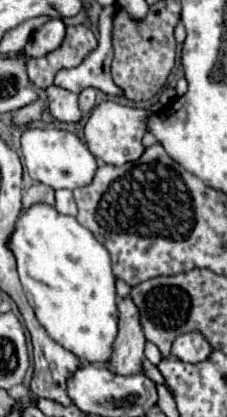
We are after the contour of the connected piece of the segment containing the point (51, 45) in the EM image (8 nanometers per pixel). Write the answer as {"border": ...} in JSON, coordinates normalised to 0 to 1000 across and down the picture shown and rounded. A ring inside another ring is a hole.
{"border":[[[233,43],[207,58],[189,58],[163,77],[145,77],[128,106],[101,115],[101,125],[137,139],[198,134],[233,120],[251,120],[278,106],[286,91],[286,58],[269,43]]]}

